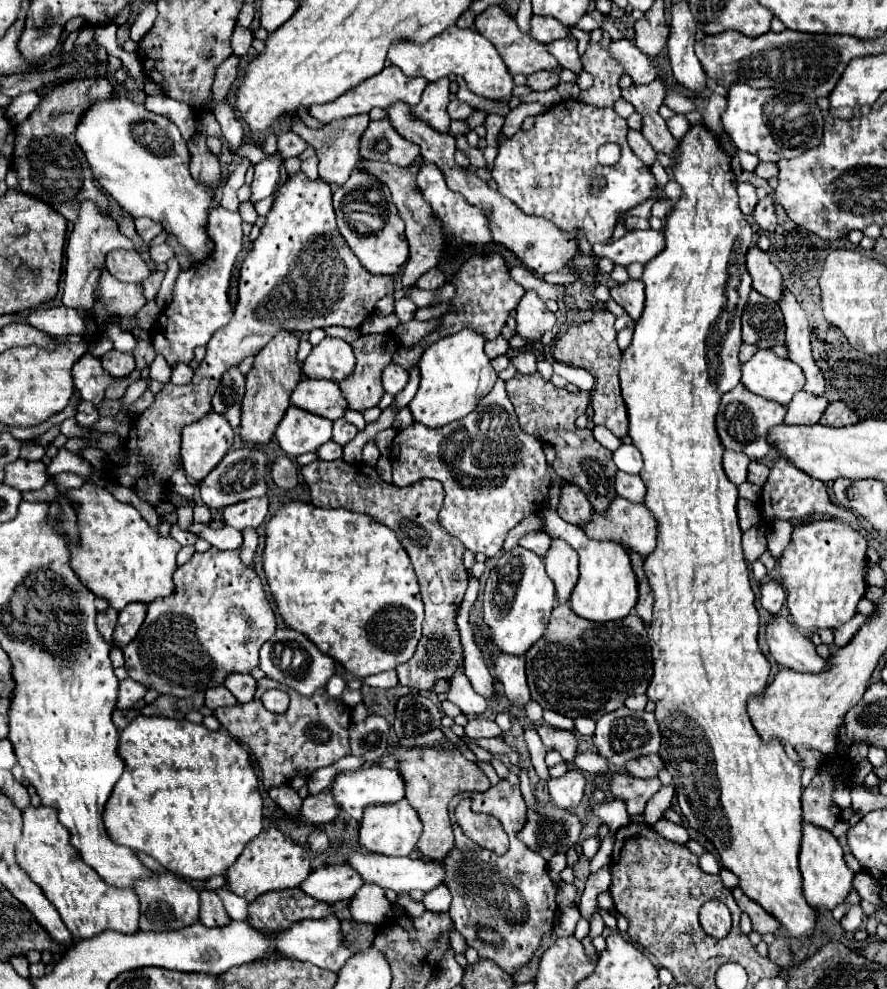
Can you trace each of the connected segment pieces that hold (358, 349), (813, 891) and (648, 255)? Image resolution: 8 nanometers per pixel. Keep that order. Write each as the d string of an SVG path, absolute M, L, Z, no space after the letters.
M386 333L386 335L362 335L352 343L352 349L354 349L354 355L356 355L356 367L344 381L340 381L340 389L342 389L342 395L346 395L346 401L348 401L350 409L362 413L362 411L366 411L370 407L376 407L380 397L384 395L380 375L382 375L384 367L392 361L394 351L398 349L398 339L392 333Z
M804 825L804 829L802 829L802 849L800 849L800 871L802 871L802 877L804 877L806 901L810 901L810 905L814 909L832 911L836 905L846 901L846 897L852 889L854 873L844 863L842 847L840 847L838 839L826 829L818 829L814 825Z
M628 231L622 239L618 239L614 245L600 245L598 255L608 257L614 263L620 265L630 265L632 261L638 263L648 263L654 259L658 253L662 253L666 241L662 231Z

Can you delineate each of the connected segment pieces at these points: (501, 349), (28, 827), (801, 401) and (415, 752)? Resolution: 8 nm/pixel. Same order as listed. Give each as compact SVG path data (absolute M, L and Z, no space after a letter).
M500 335L498 339L494 339L494 341L488 341L486 347L484 347L484 351L486 351L486 355L488 355L490 359L508 353L508 349L510 349L510 347L508 347L508 343L506 343L506 339L504 339L502 335Z
M28 805L22 811L22 819L24 833L20 843L16 845L16 859L20 867L30 875L30 879L38 883L48 901L56 907L74 939L90 939L106 929L120 933L138 931L140 905L134 889L108 885L90 865L82 861L80 853L70 845L70 833L60 825L56 809L46 805Z
M800 391L794 395L792 403L788 405L784 423L786 425L814 425L820 421L826 407L828 407L828 399Z
M394 745L392 755L398 759L398 773L406 785L406 801L416 809L422 833L418 839L418 851L434 861L446 857L446 853L454 845L452 825L448 819L448 803L454 795L462 791L488 791L488 777L468 761L458 749L438 749L438 747L412 747L404 749L402 745Z

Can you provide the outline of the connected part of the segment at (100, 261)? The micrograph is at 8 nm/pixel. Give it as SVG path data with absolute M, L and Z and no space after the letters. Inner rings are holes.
M82 201L78 219L74 223L66 247L66 273L64 273L66 277L64 277L64 295L62 295L64 307L90 309L94 305L94 289L98 285L100 267L104 265L106 253L120 247L130 249L134 247L134 243L118 231L118 223L110 215L104 215L94 201Z

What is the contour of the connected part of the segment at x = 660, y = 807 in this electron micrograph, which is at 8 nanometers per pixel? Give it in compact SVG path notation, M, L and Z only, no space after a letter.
M668 785L668 787L662 787L646 805L644 809L644 821L648 825L654 825L660 817L664 817L664 811L670 807L672 803L672 795L674 795L674 785Z

